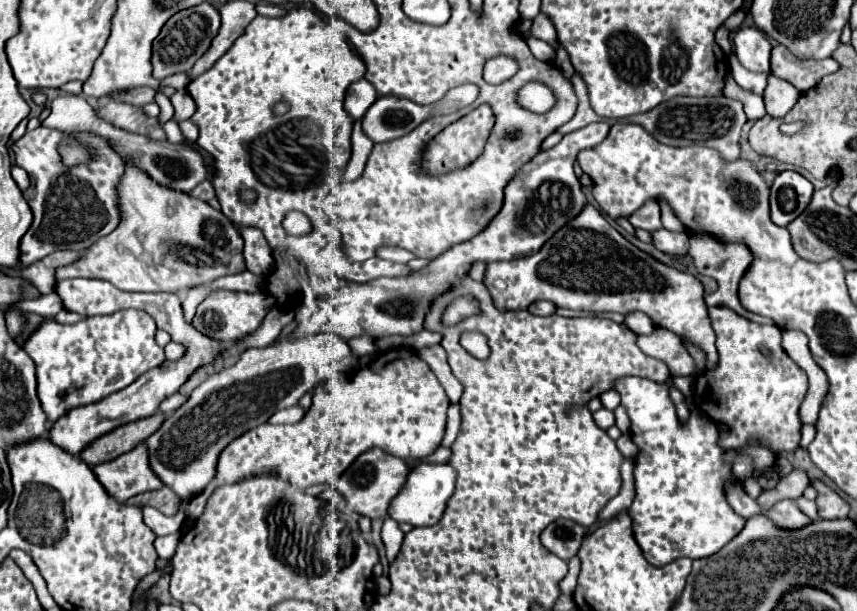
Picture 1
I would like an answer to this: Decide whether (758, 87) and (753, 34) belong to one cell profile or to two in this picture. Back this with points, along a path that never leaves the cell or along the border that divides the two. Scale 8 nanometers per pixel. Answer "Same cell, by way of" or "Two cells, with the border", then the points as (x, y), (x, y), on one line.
Two cells, with the border (733, 56), (737, 55), (737, 58), (739, 58), (741, 64), (743, 64), (745, 68), (748, 68), (753, 72), (770, 72)

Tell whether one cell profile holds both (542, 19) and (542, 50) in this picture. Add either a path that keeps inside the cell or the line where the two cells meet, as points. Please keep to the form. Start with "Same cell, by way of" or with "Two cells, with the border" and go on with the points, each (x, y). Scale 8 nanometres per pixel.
Two cells, with the border (529, 34), (533, 35), (534, 37), (540, 38), (545, 42), (548, 42), (549, 44), (551, 44), (551, 46), (553, 46), (554, 49), (556, 49)

